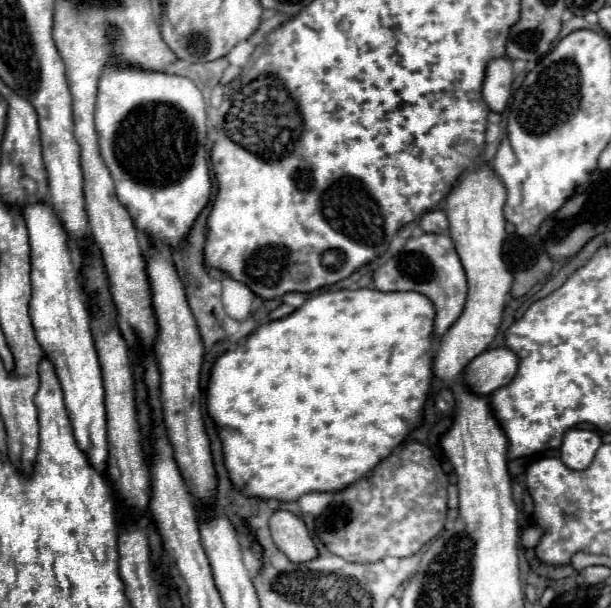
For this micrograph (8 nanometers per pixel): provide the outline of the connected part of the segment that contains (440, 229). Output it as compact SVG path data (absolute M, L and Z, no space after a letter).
M428 211L420 219L420 227L424 233L448 233L448 219L444 211Z

